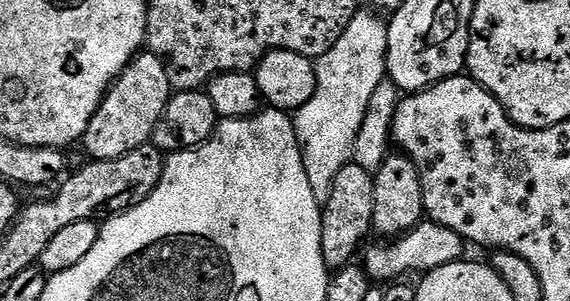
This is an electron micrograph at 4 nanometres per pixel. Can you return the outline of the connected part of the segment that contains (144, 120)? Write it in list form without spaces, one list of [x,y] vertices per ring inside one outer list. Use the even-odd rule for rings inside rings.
[[[150,51],[141,52],[124,68],[122,75],[105,95],[94,119],[90,119],[90,127],[86,127],[82,142],[82,148],[89,153],[87,156],[93,161],[118,159],[138,147],[149,144],[154,135],[154,127],[158,127],[158,119],[162,119],[162,111],[166,111],[168,100],[172,97],[173,92],[170,79],[166,75],[164,61],[160,57],[154,56]]]

